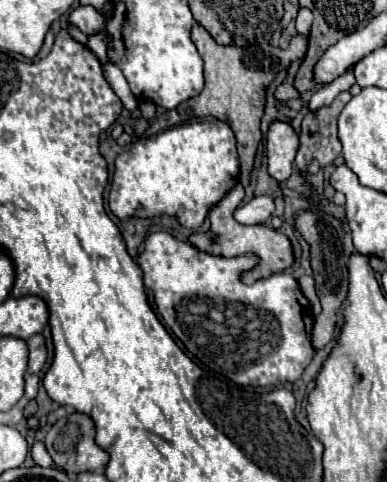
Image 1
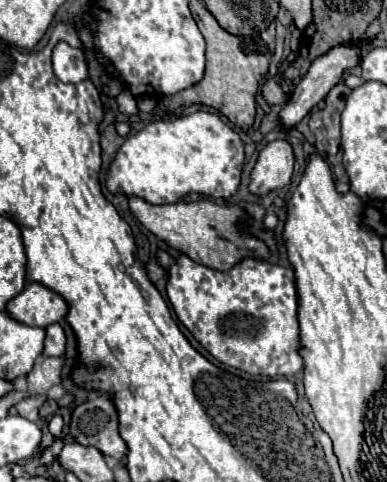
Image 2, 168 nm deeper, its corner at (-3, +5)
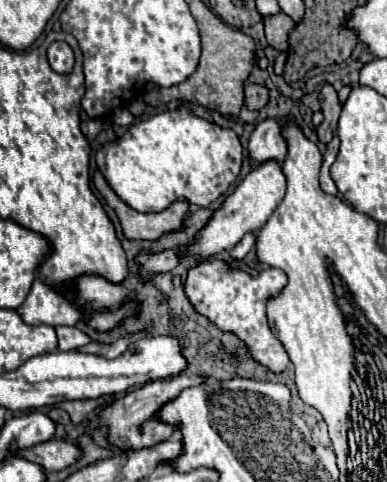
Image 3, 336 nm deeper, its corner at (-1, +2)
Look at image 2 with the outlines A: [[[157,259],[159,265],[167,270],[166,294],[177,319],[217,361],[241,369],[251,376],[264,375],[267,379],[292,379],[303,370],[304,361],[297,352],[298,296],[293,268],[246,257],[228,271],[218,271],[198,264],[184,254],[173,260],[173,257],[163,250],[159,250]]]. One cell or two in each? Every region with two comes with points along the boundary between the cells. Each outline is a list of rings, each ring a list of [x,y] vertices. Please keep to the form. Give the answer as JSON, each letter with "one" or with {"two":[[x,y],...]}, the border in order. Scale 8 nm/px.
{"A":"one"}

